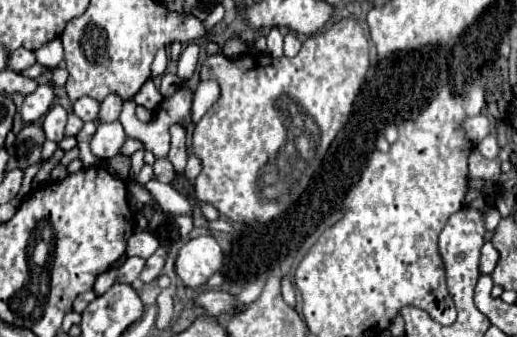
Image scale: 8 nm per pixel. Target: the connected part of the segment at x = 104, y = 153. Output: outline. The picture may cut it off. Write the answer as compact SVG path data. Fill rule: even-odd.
M118 120L110 124L100 124L90 142L90 150L96 158L108 160L120 152L120 146L124 144L124 140L126 140L126 134Z

